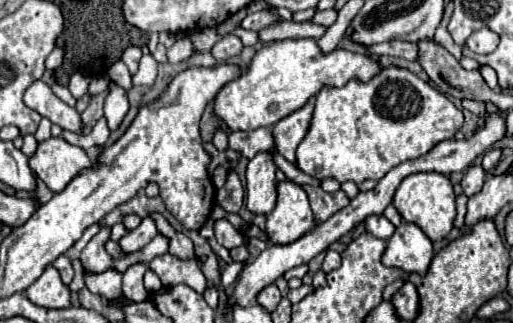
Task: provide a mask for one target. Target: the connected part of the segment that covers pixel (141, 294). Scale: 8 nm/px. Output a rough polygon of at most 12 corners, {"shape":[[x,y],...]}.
{"shape":[[132,265],[122,275],[122,293],[130,301],[146,301],[142,285],[146,265]]}

